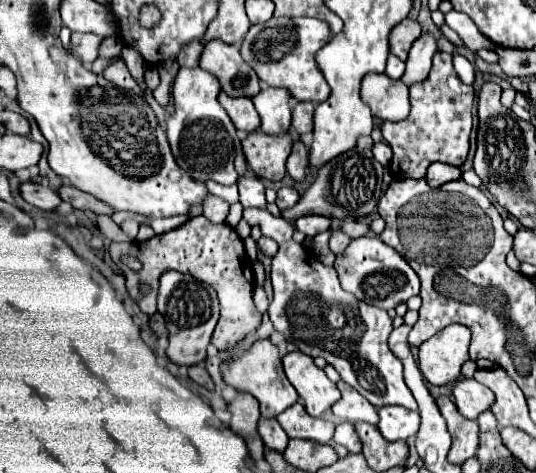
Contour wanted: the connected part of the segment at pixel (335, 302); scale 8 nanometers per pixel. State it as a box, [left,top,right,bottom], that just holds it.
[243,209,417,409]

